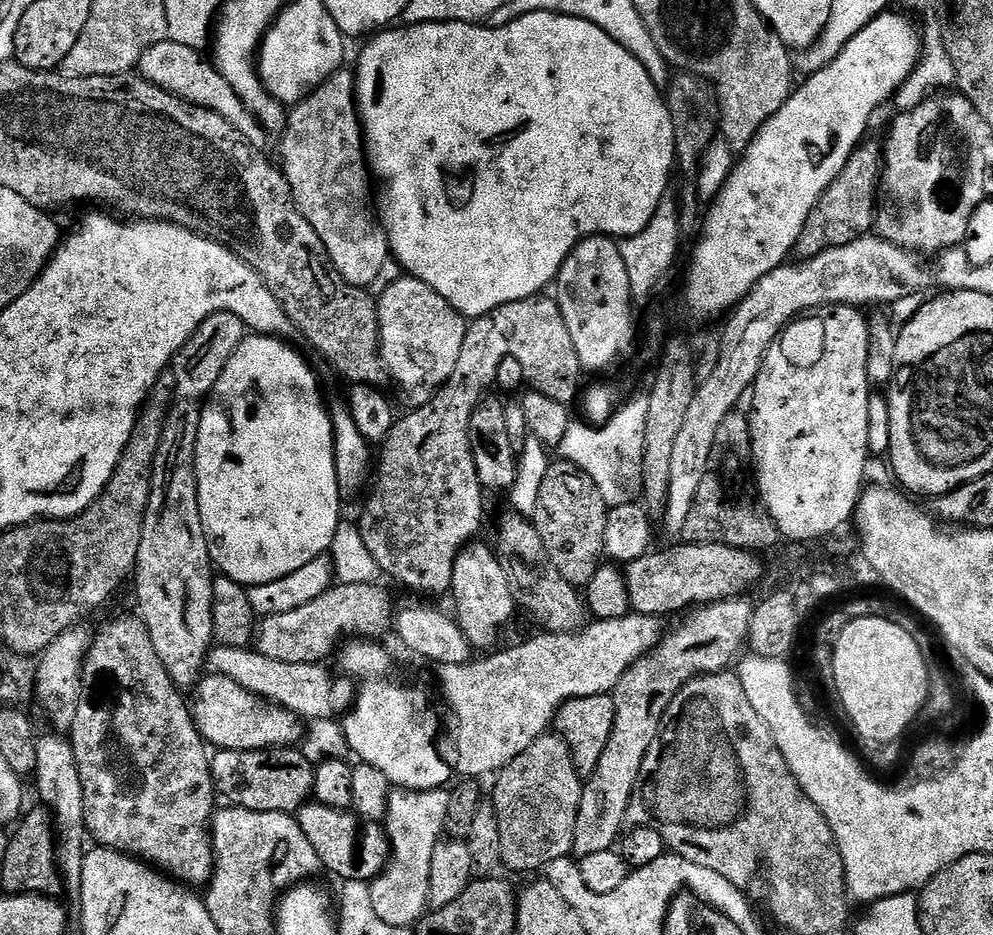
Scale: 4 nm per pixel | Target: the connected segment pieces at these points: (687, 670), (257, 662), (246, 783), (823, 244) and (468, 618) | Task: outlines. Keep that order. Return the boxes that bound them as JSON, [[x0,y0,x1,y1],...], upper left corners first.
[[574,595,754,858],[210,646,332,717],[211,746,315,813],[794,141,884,259],[451,540,518,650]]

